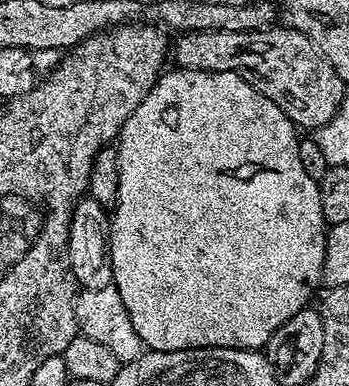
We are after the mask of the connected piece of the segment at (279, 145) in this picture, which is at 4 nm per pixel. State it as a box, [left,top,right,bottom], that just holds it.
[109,70,329,351]

